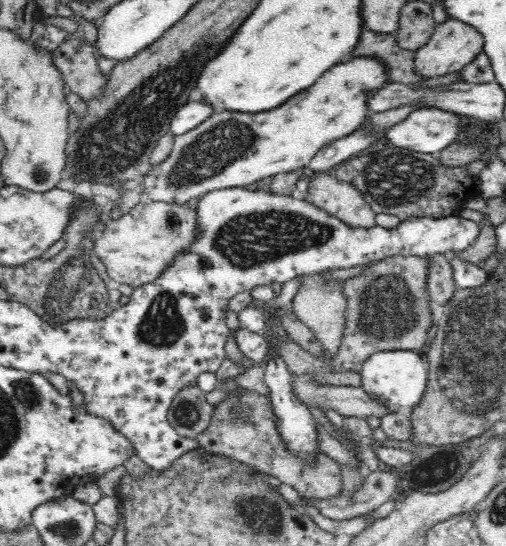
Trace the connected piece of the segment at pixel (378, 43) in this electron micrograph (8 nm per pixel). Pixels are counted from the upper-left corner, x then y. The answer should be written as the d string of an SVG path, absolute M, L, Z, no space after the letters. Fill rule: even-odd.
M365 27L361 39L350 56L358 54L379 56L385 60L391 72L391 81L405 85L425 83L425 76L416 70L417 50L401 48L396 34L379 34Z

